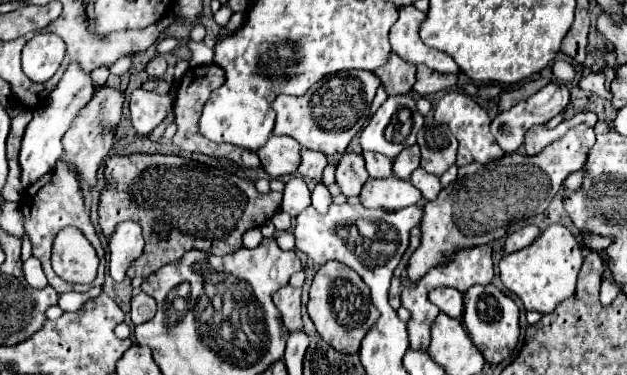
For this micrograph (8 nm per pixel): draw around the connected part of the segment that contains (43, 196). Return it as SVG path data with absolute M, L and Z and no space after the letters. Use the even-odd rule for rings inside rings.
M58 163L50 173L46 173L42 179L38 179L30 189L26 189L22 193L22 199L20 199L20 211L24 213L26 217L26 233L32 241L32 253L34 257L38 257L42 261L42 267L44 267L44 273L48 279L48 283L56 289L56 293L68 293L68 291L78 291L78 293L86 293L94 287L100 287L103 285L106 273L106 259L105 251L100 245L100 239L96 235L96 229L90 221L90 211L86 211L86 201L80 193L80 183L78 179L70 173L70 169L66 167L66 163ZM68 225L74 225L78 229L82 229L82 233L88 237L88 241L94 245L98 257L100 257L100 269L98 269L98 277L94 279L92 285L74 285L74 283L66 283L64 279L60 279L56 273L54 273L51 266L51 250L52 241L56 237L56 233Z

